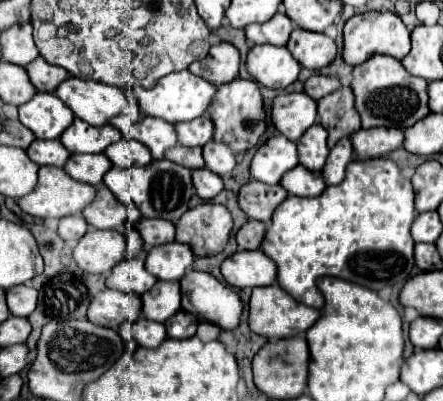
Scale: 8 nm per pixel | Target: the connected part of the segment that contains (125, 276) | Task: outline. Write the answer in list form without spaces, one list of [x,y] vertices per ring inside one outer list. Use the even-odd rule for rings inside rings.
[[[141,256],[123,260],[107,276],[107,288],[121,290],[121,292],[133,292],[139,296],[145,294],[149,288],[153,288],[155,282],[157,282],[157,278],[145,270]]]

